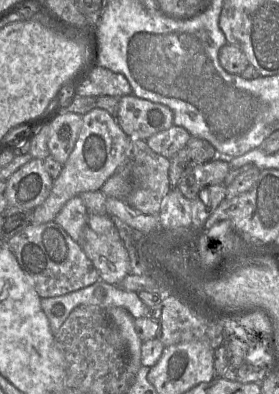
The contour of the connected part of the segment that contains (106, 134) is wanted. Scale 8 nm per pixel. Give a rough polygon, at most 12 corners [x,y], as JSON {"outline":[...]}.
{"outline":[[105,109],[84,114],[74,148],[31,224],[101,190],[130,137]]}

